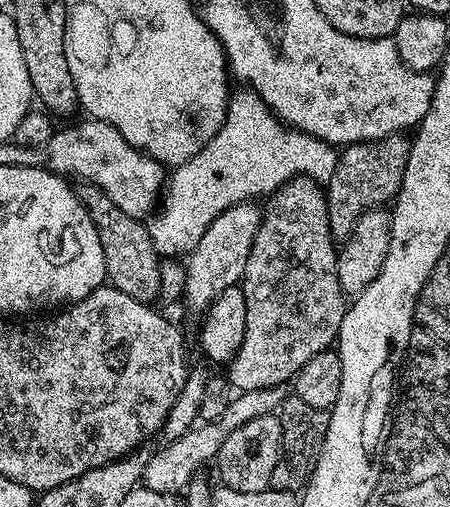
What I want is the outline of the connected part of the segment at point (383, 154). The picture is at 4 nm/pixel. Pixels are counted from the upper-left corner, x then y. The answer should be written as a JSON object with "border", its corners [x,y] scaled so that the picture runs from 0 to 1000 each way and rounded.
{"border":[[[876,266],[853,270],[849,278],[800,278],[796,286],[773,286],[756,296],[744,337],[720,367],[742,469],[778,467],[789,440],[818,412],[862,406],[880,391],[896,361],[911,284],[907,268]]]}

